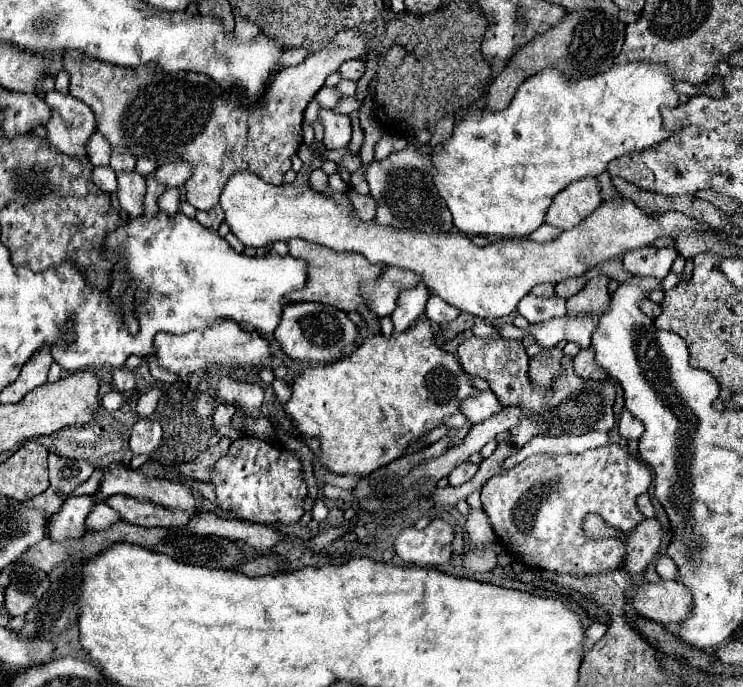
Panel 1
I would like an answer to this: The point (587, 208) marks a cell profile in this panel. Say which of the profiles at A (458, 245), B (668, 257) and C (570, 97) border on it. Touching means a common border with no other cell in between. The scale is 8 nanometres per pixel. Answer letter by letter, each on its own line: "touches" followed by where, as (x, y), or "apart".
A: touches (584, 219)
B: apart
C: touches (561, 191)

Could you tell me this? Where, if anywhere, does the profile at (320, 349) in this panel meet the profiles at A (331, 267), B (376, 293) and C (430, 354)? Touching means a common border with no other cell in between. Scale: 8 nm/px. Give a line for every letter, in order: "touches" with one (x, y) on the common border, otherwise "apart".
A: touches (317, 302)
B: apart
C: touches (332, 361)

